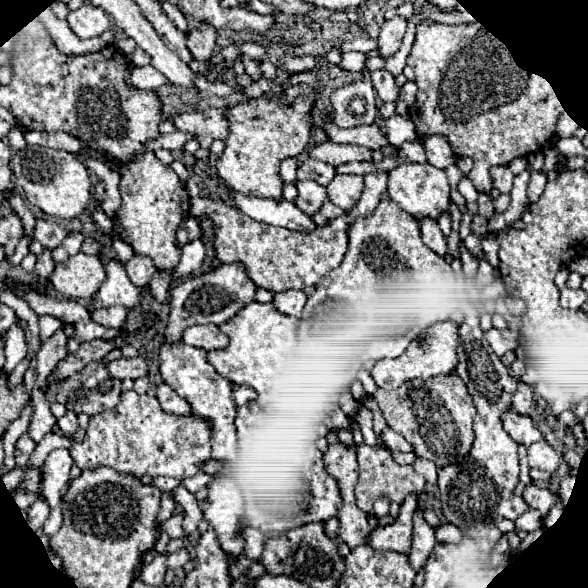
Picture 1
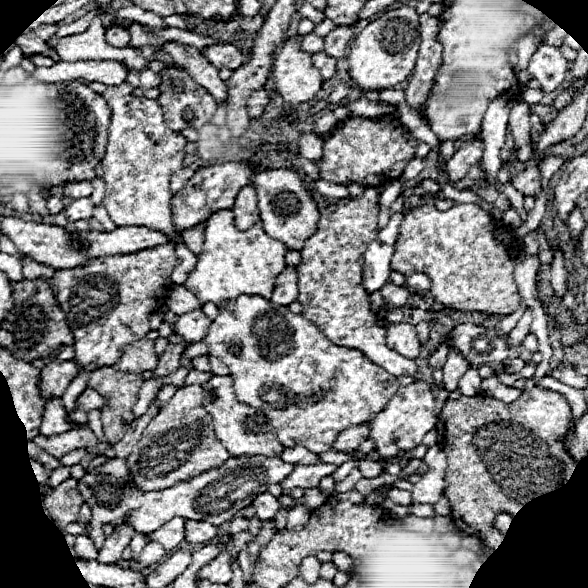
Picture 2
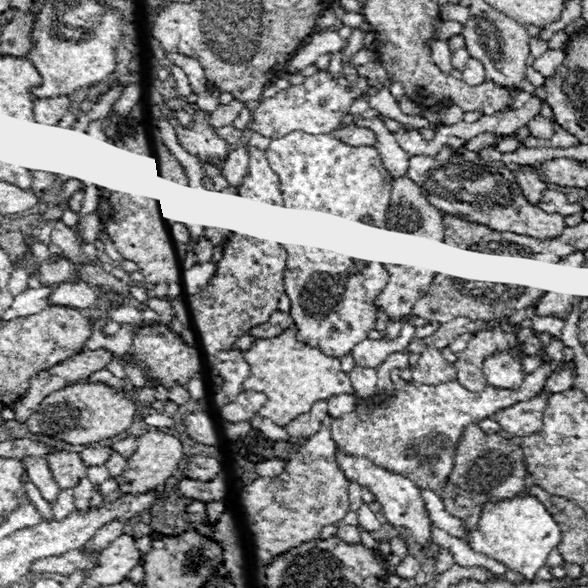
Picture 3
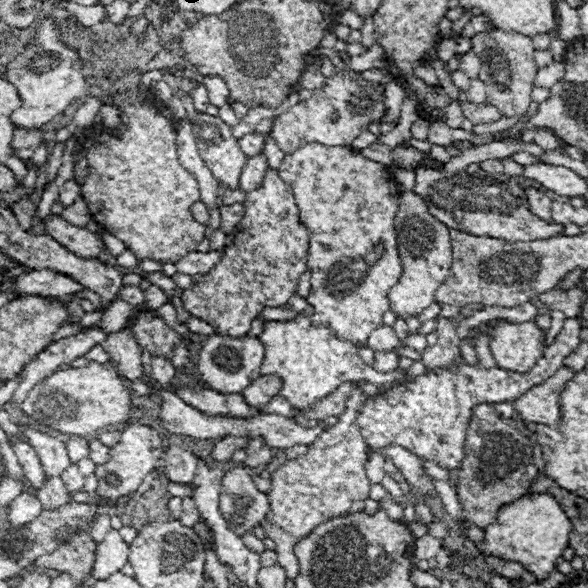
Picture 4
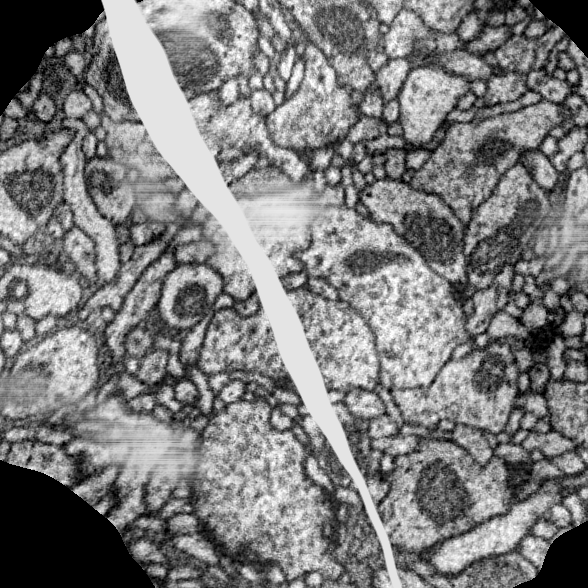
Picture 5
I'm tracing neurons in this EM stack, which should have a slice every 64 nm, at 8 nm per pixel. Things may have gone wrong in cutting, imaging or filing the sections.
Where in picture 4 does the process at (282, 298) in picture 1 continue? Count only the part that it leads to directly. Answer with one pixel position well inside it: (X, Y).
(297, 305)

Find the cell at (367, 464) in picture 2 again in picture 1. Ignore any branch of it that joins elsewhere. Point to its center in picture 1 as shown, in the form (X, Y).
(479, 227)

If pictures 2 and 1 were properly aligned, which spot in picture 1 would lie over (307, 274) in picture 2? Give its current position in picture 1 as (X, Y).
(275, 279)

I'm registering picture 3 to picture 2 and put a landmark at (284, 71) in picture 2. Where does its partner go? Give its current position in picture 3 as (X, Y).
(163, 467)

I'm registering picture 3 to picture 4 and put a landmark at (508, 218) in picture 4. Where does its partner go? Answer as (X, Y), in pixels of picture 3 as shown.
(504, 209)

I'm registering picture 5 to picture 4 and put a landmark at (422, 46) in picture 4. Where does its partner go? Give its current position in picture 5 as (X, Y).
(572, 378)

